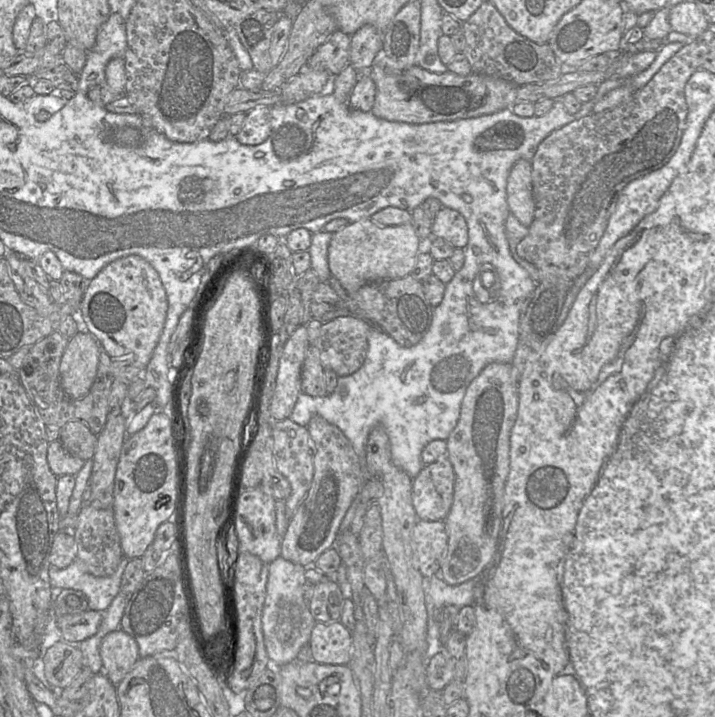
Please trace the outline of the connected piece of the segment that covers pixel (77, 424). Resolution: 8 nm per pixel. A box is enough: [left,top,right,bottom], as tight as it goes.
[58,420,97,461]

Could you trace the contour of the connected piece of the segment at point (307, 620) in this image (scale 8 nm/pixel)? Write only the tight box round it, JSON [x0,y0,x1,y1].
[261,556,316,666]

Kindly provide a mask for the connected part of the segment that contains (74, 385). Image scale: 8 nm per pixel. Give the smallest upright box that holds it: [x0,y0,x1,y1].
[60,331,101,399]

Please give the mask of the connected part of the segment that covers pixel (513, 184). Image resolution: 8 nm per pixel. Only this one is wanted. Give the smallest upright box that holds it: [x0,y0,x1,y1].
[506,159,535,227]

